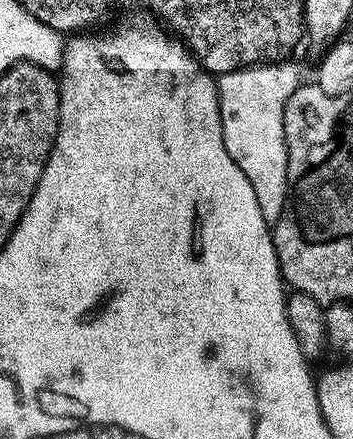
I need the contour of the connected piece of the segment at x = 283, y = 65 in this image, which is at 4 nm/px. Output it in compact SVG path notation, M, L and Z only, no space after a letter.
M275 61L262 65L250 65L247 68L237 68L236 71L221 73L216 80L225 150L240 166L240 170L244 171L245 178L254 182L260 204L262 204L262 211L266 214L262 221L271 226L282 216L283 206L286 205L287 148L283 130L283 112L296 89L300 88L304 82L301 66L292 61Z

